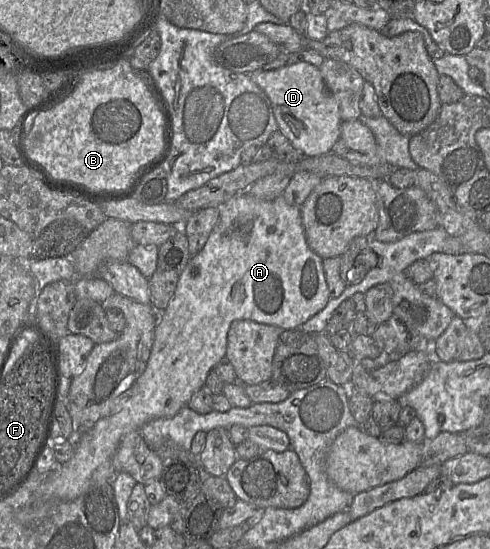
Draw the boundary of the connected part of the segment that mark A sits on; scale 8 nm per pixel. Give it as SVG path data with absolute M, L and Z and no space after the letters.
M241 192L241 193L235 194L234 196L227 199L224 203L219 205L218 208L219 208L219 219L218 219L216 225L214 226L213 230L211 231L211 233L208 237L208 240L206 241L203 248L195 256L190 258L188 264L183 269L183 271L180 273L178 284L176 286L176 290L174 292L173 297L169 301L168 306L166 307L166 309L164 311L159 312L158 322L157 322L155 332L154 332L154 341L153 341L150 357L149 357L149 360L147 362L147 366L146 366L145 371L143 372L142 375L140 375L138 377L135 384L131 387L131 397L123 404L122 408L118 412L116 412L115 414L108 416L108 417L105 417L105 418L102 418L102 419L99 419L97 422L95 422L93 424L93 426L91 426L88 429L85 429L85 430L77 430L76 429L76 436L73 438L74 443L75 443L75 451L74 451L73 456L67 462L62 463L62 464L57 464L56 468L53 471L39 472L39 473L49 473L49 475L39 485L39 487L33 492L33 494L31 495L29 500L23 506L20 506L20 508L16 509L16 519L20 523L35 523L36 521L41 520L44 517L47 517L48 515L50 515L52 513L52 510L54 510L59 504L62 504L64 502L73 501L73 500L77 499L78 497L86 494L91 489L102 486L103 484L112 484L112 482L113 482L113 480L114 480L114 478L117 474L117 472L116 472L116 470L115 470L115 468L112 464L112 457L113 457L116 449L118 448L119 443L120 443L121 439L123 438L123 436L126 435L127 433L131 432L131 431L140 430L140 428L143 425L145 425L146 423L148 423L152 420L159 419L159 418L171 418L171 417L175 416L184 406L186 406L188 404L188 402L191 399L191 397L193 396L193 394L205 385L206 378L207 378L210 370L212 370L214 367L216 367L218 362L222 358L224 358L224 356L226 356L227 335L228 335L229 327L230 327L230 325L233 321L246 319L246 320L251 320L251 321L261 323L261 324L273 325L273 326L280 328L281 330L294 330L294 329L301 328L302 324L304 324L307 320L309 320L312 316L317 314L319 311L323 310L324 307L326 306L326 304L328 303L330 296L329 296L329 289L328 289L328 286L327 286L327 283L326 283L326 280L325 280L325 274L324 274L324 270L323 270L323 259L320 256L318 256L315 252L313 252L306 242L306 238L305 238L305 234L304 234L304 227L303 227L303 224L302 224L302 218L301 218L299 206L293 206L293 205L288 204L285 201L283 195L280 195L280 196L278 196L278 197L272 199L272 200L261 200L261 199L257 199L257 198L253 197L252 195L248 194L247 192Z

